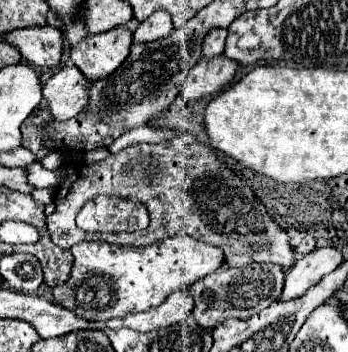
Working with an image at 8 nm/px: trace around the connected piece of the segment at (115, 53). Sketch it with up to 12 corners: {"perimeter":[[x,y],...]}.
{"perimeter":[[126,27],[88,35],[70,57],[98,81],[124,63],[132,43]]}

